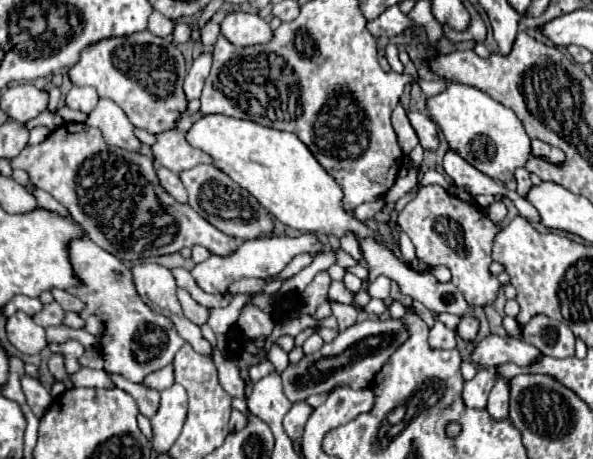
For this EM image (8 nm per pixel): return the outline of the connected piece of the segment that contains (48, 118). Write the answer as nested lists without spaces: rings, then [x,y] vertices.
[[[54,110],[54,112],[44,112],[42,116],[38,116],[36,120],[30,120],[26,126],[28,126],[28,130],[30,128],[34,128],[34,126],[46,126],[46,128],[50,128],[50,130],[54,130],[56,126],[60,126],[64,120],[62,120],[62,116],[58,114],[58,110]]]

